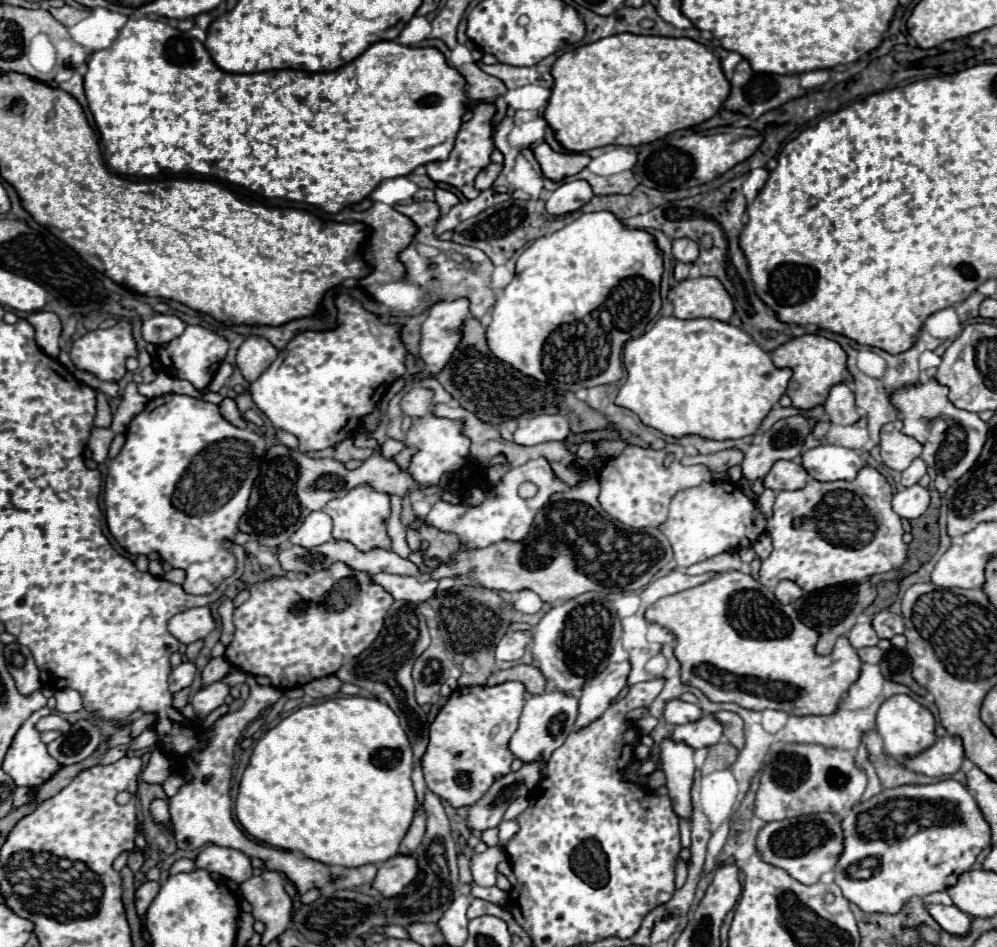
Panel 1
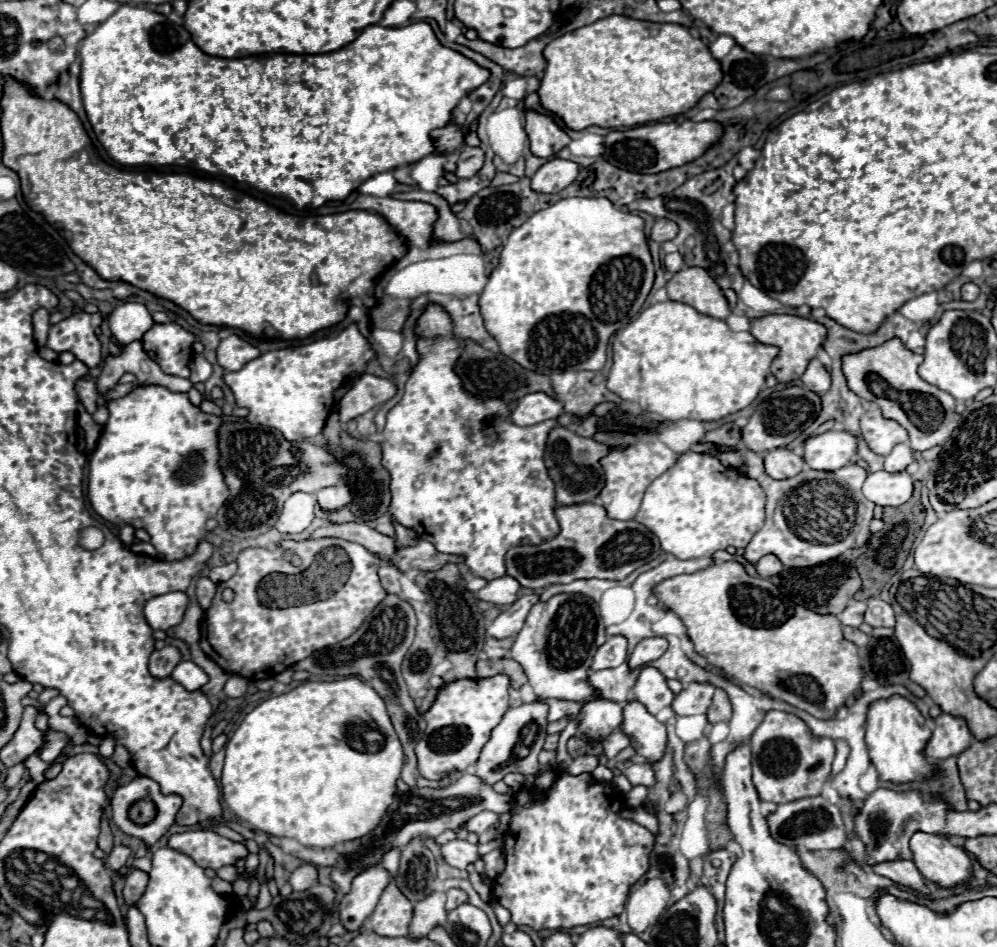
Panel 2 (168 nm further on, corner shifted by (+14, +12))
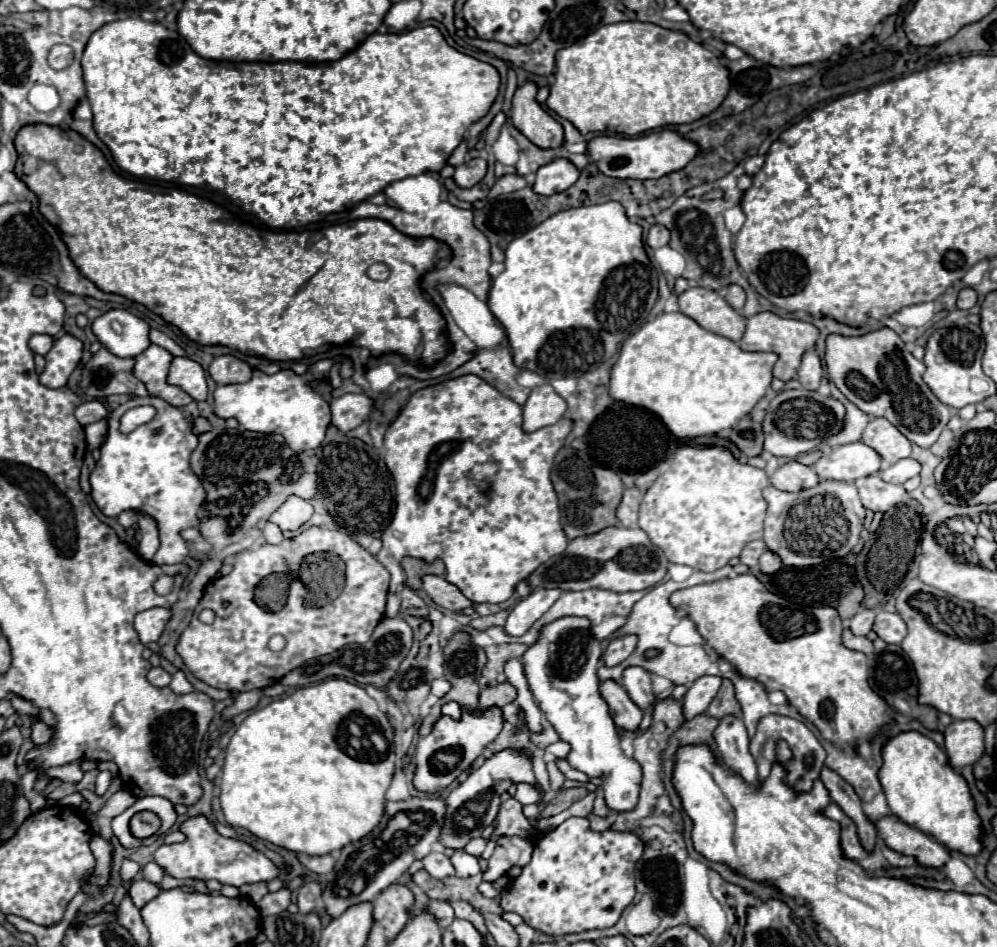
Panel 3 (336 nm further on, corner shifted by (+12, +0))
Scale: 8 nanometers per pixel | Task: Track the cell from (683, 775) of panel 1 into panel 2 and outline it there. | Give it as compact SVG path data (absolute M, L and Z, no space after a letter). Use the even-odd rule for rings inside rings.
M638 700L622 706L622 732L630 738L634 750L648 762L660 760L664 754L666 732L664 724L658 722Z

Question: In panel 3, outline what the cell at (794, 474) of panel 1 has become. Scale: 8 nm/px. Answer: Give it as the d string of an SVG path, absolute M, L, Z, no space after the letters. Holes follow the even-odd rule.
M790 460L770 476L770 482L778 490L798 492L798 490L816 486L820 482L820 478L816 480L816 472L810 466L804 466L796 460Z

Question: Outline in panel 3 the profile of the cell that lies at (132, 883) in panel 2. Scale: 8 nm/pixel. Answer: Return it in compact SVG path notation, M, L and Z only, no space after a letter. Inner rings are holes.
M136 880L136 882L132 882L132 886L128 890L136 908L142 908L144 904L148 904L152 898L158 896L158 892L160 892L160 888L148 880Z

